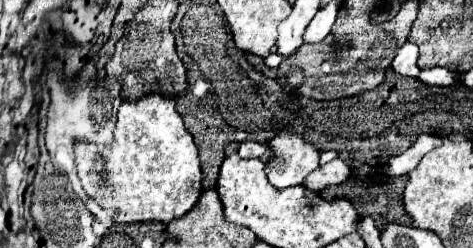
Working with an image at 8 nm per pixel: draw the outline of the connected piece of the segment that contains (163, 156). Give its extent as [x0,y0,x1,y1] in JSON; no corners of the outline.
[75,94,203,224]

